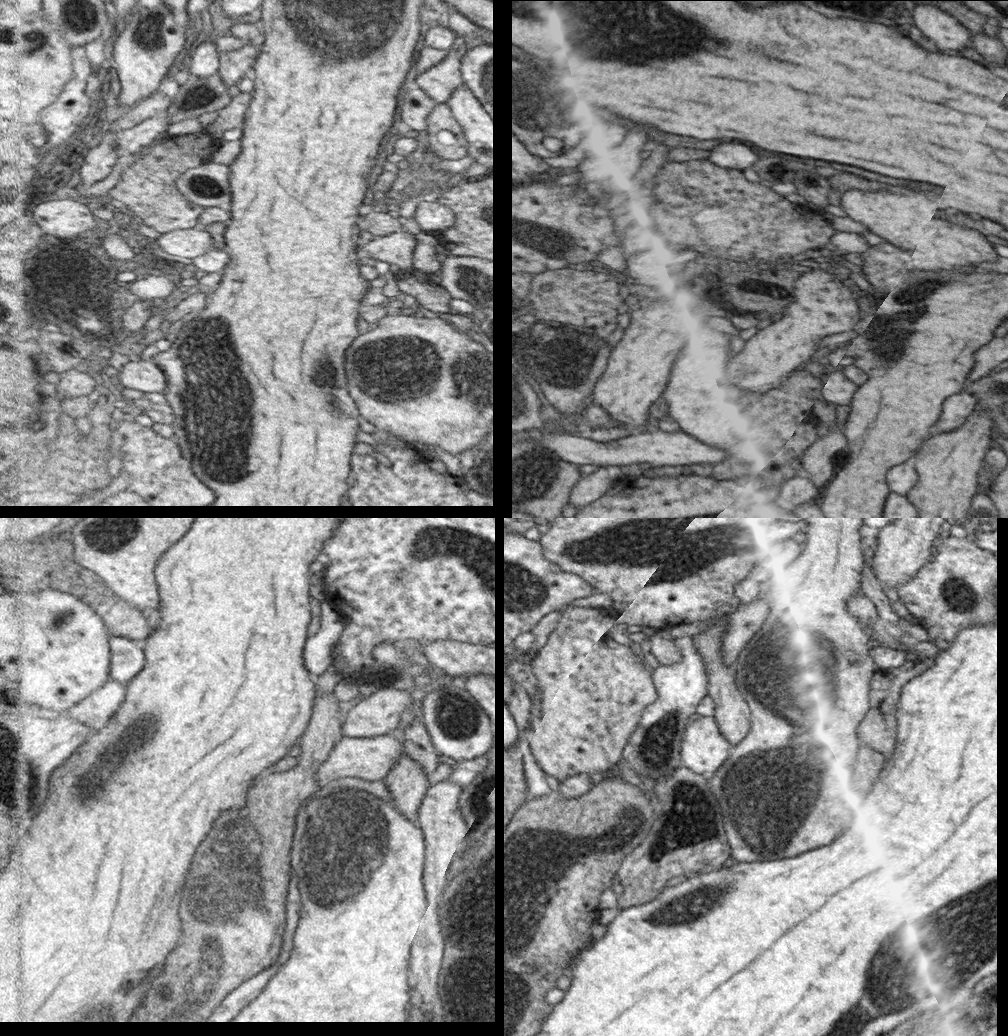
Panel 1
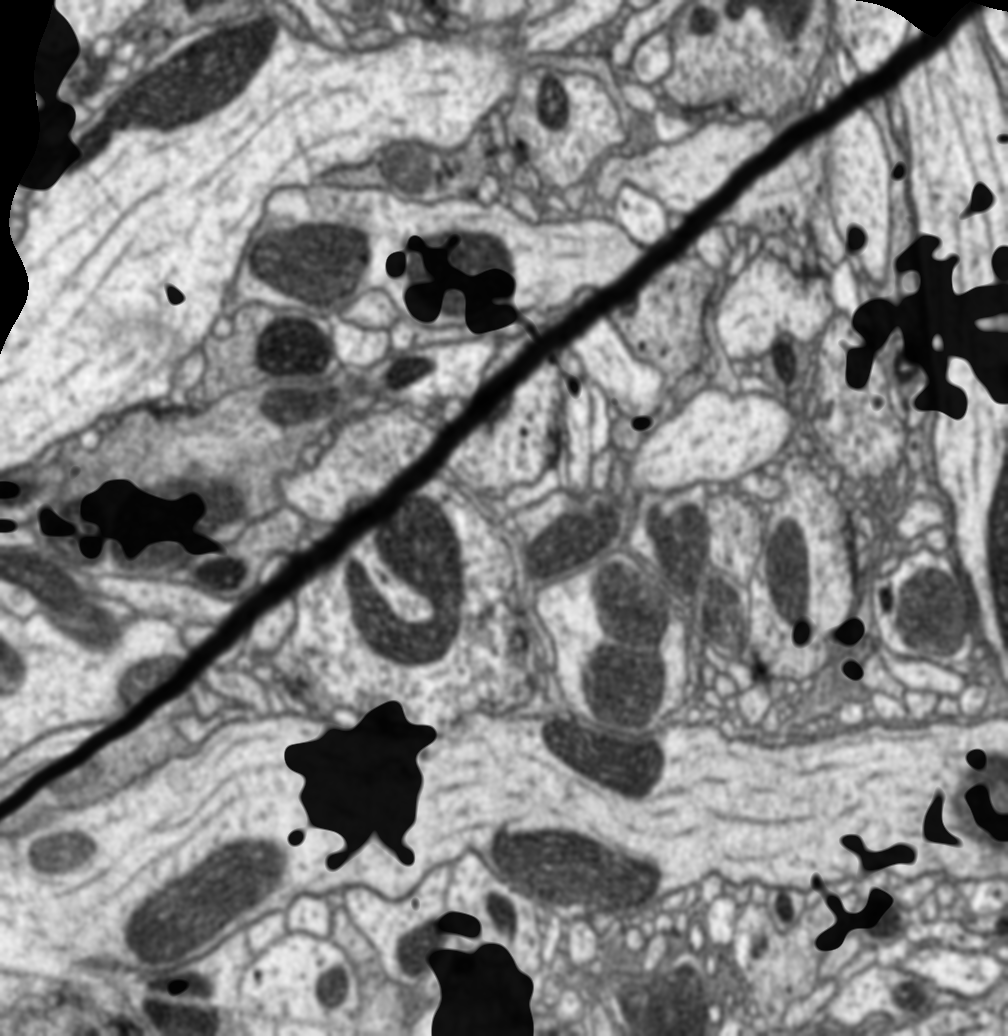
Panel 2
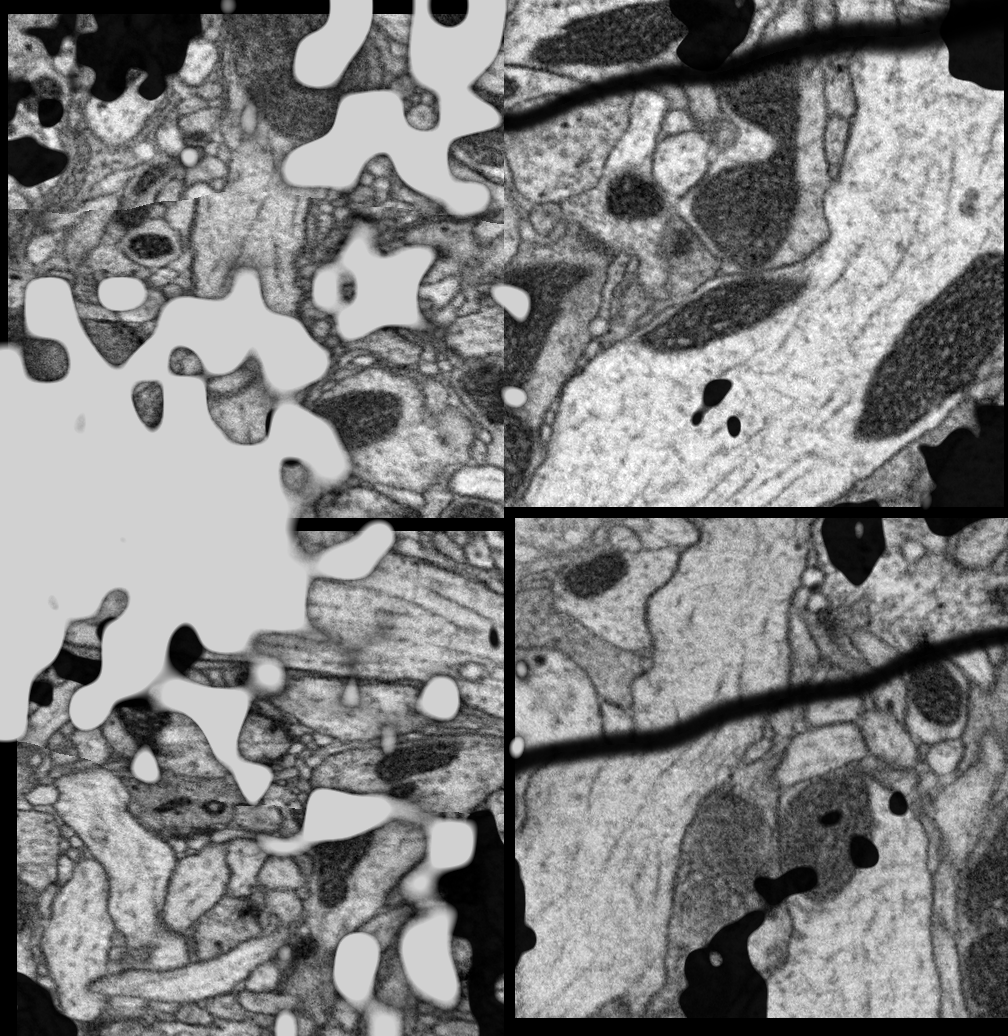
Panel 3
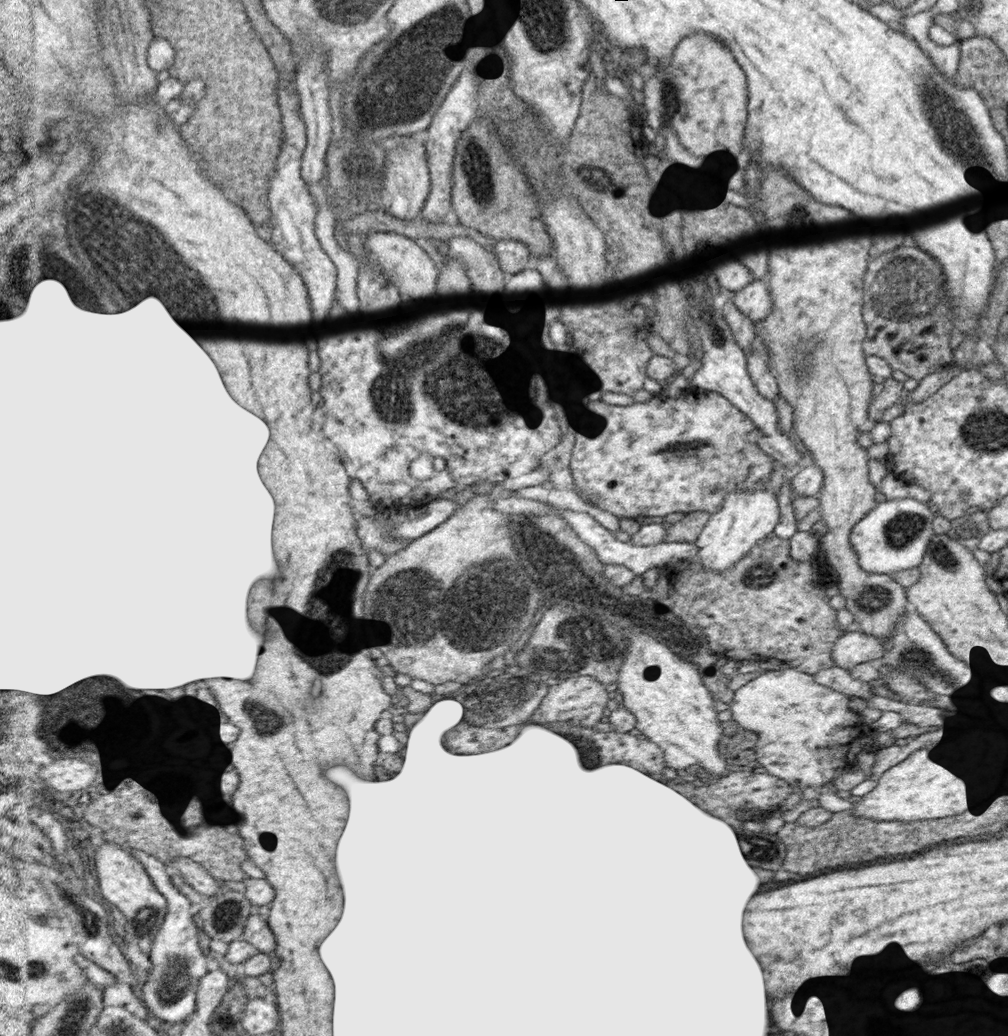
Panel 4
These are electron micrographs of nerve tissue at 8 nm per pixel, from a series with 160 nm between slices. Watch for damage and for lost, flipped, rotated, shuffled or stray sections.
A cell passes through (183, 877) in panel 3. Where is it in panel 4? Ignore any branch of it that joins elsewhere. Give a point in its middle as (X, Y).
(793, 716)

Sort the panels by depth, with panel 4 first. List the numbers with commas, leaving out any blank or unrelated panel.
4, 2, 1, 3

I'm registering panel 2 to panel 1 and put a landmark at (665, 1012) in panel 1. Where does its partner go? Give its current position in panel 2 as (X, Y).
(86, 333)

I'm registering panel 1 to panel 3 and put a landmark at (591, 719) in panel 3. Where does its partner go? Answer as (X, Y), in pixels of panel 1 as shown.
(100, 659)

